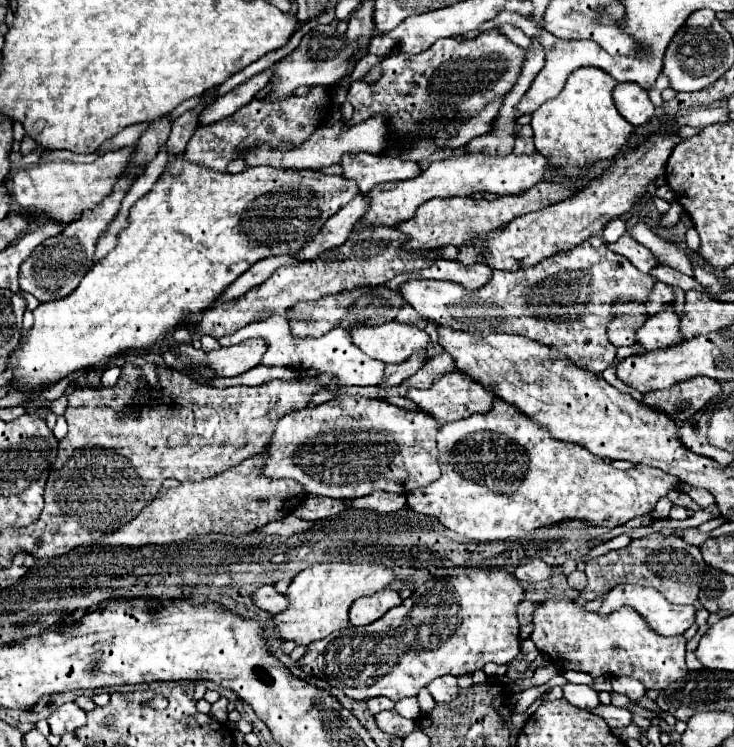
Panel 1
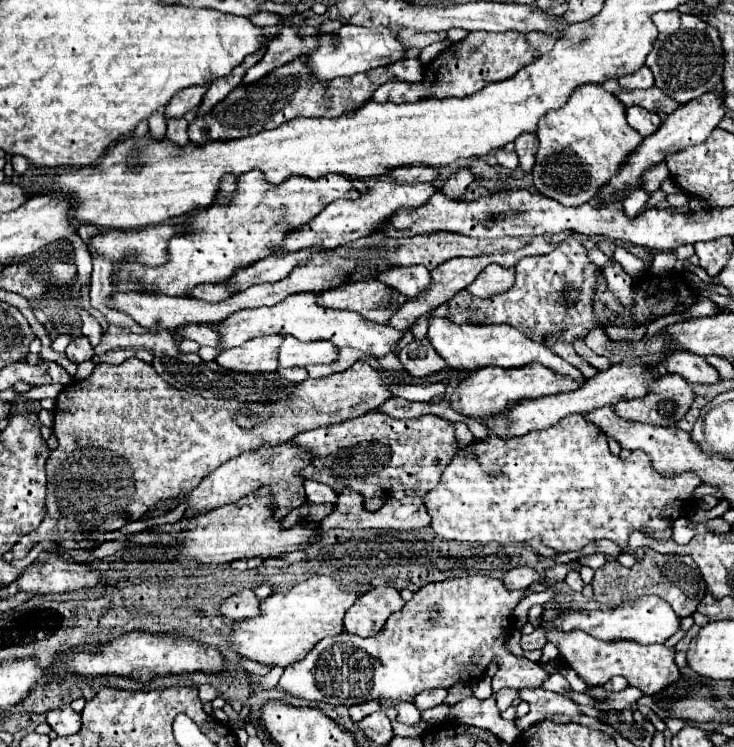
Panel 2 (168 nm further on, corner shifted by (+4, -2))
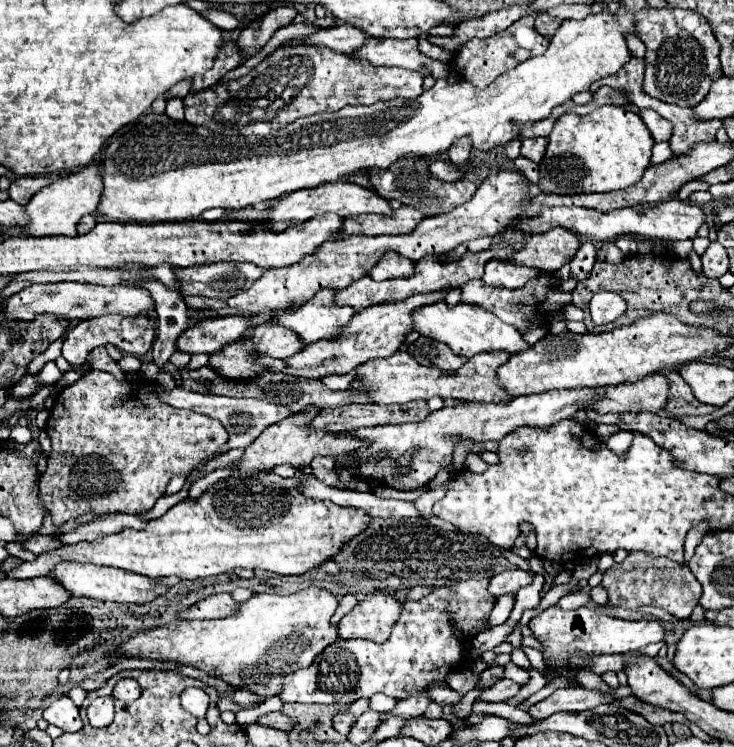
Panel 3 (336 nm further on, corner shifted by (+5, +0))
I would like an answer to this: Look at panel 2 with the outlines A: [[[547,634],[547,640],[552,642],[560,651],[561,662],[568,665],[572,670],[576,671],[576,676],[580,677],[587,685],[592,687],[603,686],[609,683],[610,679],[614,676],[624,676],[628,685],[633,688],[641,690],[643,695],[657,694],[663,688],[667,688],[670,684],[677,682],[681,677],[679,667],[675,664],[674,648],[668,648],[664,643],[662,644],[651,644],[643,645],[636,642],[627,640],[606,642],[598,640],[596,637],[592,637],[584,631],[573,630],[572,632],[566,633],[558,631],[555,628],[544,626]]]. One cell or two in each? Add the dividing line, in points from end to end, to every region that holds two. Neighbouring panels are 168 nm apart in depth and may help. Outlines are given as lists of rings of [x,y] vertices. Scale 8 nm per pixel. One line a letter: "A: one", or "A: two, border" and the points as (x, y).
A: one

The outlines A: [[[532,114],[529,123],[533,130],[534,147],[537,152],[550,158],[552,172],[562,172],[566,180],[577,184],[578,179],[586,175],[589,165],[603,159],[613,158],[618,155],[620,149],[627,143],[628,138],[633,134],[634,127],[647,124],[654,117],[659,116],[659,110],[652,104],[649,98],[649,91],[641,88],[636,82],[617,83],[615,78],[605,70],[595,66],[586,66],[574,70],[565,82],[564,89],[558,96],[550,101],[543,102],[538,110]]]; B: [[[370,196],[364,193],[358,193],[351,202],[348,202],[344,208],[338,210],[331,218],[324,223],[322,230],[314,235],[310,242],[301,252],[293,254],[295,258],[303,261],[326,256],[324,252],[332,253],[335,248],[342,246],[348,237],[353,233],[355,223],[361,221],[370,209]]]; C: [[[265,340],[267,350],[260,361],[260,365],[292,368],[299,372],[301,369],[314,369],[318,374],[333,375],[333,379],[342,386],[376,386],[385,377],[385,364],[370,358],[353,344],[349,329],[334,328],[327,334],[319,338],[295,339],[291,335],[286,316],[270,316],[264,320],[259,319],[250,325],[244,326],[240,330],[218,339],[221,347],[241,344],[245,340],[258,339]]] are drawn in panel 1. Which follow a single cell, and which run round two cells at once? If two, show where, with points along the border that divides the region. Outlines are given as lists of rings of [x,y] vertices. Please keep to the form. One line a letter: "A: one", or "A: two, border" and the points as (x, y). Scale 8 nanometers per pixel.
A: two, border (617, 83), (611, 92), (612, 101), (617, 111), (635, 126)
B: one
C: one

